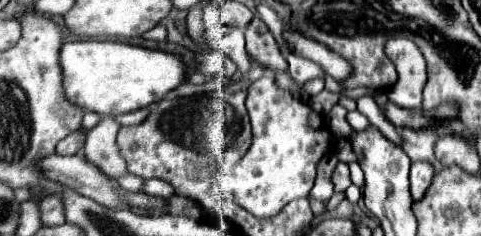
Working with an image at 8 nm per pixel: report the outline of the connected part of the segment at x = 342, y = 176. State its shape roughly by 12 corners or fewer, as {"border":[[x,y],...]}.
{"border":[[339,162],[333,170],[335,192],[351,186],[349,166]]}

